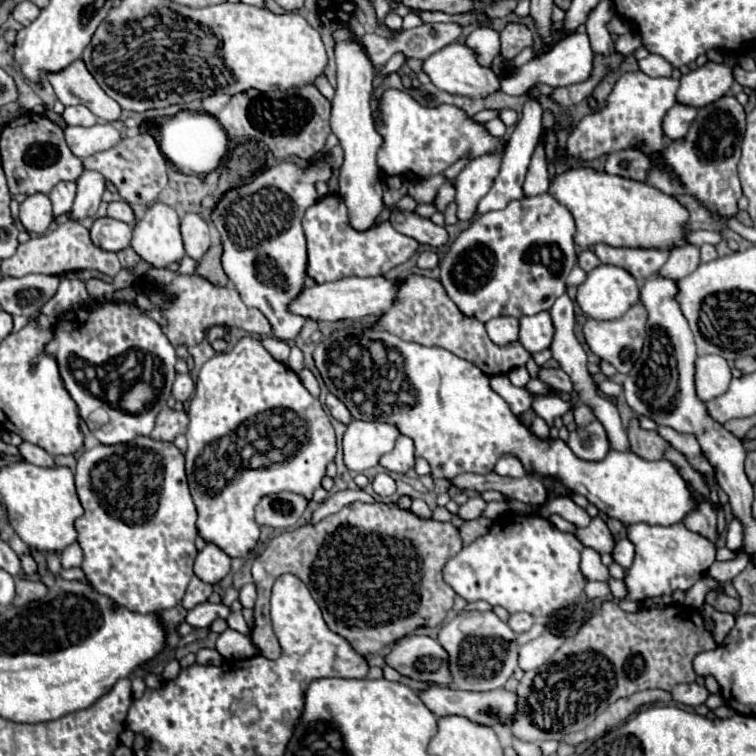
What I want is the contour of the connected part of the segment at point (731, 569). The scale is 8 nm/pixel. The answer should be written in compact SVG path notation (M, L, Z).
M738 550L738 558L736 560L730 560L730 562L714 562L710 568L708 568L708 576L714 578L716 582L726 582L726 580L732 580L734 576L738 576L746 564L750 562L750 556L744 554L742 550Z

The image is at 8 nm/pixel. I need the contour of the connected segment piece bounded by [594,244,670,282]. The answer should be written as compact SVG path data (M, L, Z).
M596 244L594 254L602 264L628 270L638 282L654 276L670 256L670 248L614 248Z

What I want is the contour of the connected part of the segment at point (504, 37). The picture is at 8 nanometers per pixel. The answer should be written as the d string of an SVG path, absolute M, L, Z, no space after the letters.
M508 24L500 34L500 42L502 42L502 56L514 58L520 50L532 46L532 30L528 30L522 24Z

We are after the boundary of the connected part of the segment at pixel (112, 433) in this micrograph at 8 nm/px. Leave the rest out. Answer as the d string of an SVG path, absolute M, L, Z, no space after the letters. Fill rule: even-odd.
M106 302L90 310L80 308L74 312L66 312L56 322L54 340L46 346L46 350L56 356L64 386L70 392L72 400L78 404L80 416L84 418L90 432L98 438L100 444L124 444L138 436L148 436L152 432L158 412L166 406L172 394L170 390L176 378L174 364L178 358L174 346L168 342L160 326L152 318L144 316L142 308ZM96 410L102 410L102 424L90 418Z

